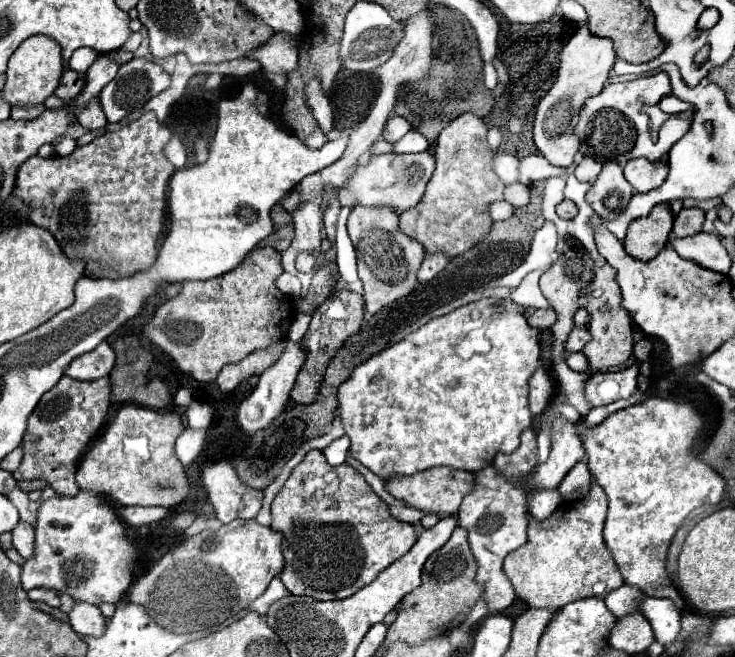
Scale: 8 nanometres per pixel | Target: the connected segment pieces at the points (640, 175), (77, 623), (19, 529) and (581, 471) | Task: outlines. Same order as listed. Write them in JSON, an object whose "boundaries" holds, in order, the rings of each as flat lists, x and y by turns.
{"boundaries":[[[644,157,628,161,624,165,624,177,634,187,636,193,648,193,664,183,668,175,666,163,652,163]],[[76,601,76,605,68,613,68,619,72,619,70,621,72,629,82,637,100,637,106,631,104,615,100,613,98,607,94,607,90,603]],[[18,521,14,531,12,531,12,543,14,543,14,549,24,557,28,559,32,555,32,547,34,547,34,529,28,521]],[[582,461,576,463,570,469,570,473,562,479,562,483,558,485,558,491,564,495,564,499,570,499,570,495,576,489,582,489,580,497,584,497,588,493,588,489,590,489,590,471,588,471,588,467]]]}

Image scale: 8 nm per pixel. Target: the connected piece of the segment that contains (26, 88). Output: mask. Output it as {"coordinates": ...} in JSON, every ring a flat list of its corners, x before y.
{"coordinates":[[36,35,26,39,18,51,14,51,14,55,10,57,8,63,8,71,6,71,6,85,2,89,2,97,10,103,10,105,34,105,34,103,44,103,48,95,54,93,62,69,64,61,62,61,62,47,56,39,46,37,46,35]]}

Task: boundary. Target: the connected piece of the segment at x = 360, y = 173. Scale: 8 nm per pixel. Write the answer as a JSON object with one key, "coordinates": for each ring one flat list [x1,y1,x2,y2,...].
{"coordinates":[[422,151,414,155,398,155,398,153,376,155,368,161,366,167,356,169,352,179,348,181,348,189,352,191,356,203,390,205,396,213,402,213,420,201,426,183,432,177,432,171,434,171,434,155,430,151]]}

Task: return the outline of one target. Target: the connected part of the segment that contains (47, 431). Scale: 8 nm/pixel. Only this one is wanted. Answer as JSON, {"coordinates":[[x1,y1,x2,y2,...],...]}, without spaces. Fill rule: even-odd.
{"coordinates":[[64,375,54,391,42,395,40,403,28,417,27,429,22,439,24,459,14,471,14,479,44,479,58,495,76,495,80,489,74,479,76,463,106,421,110,393,112,385,108,377,102,377,98,381,76,381],[56,393,60,393,60,401,56,399]]}

